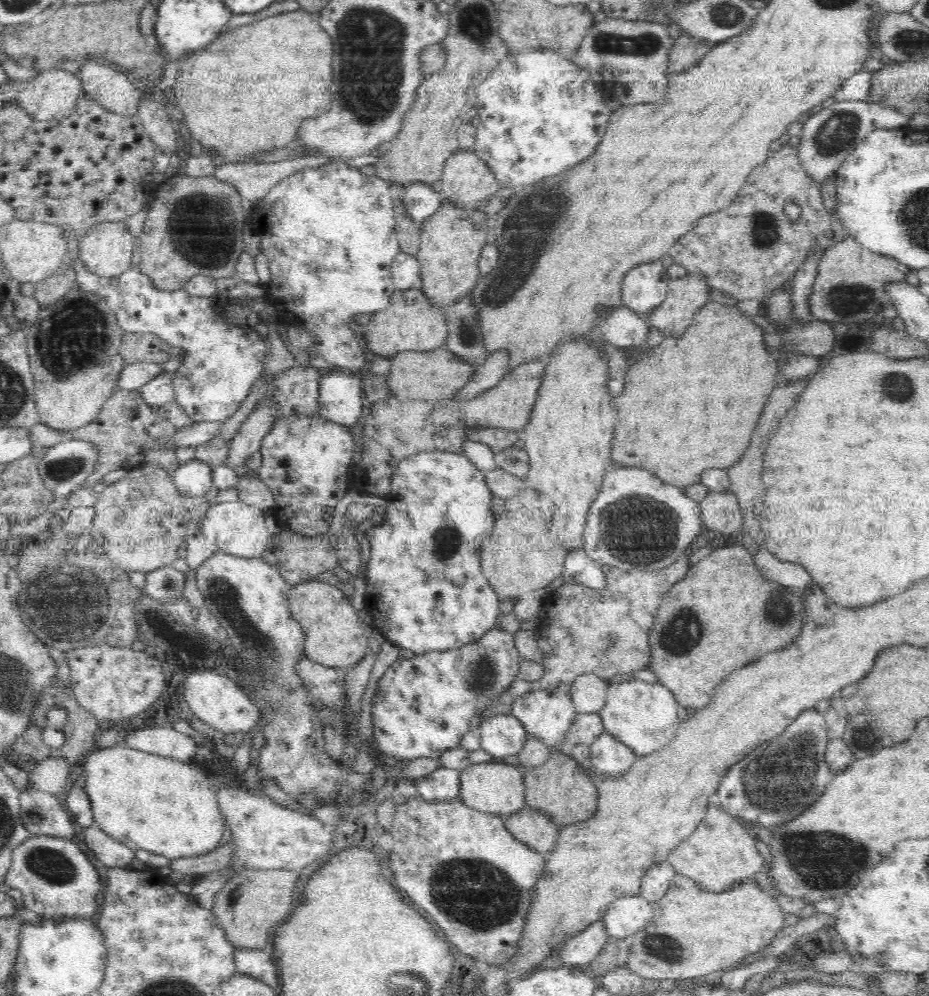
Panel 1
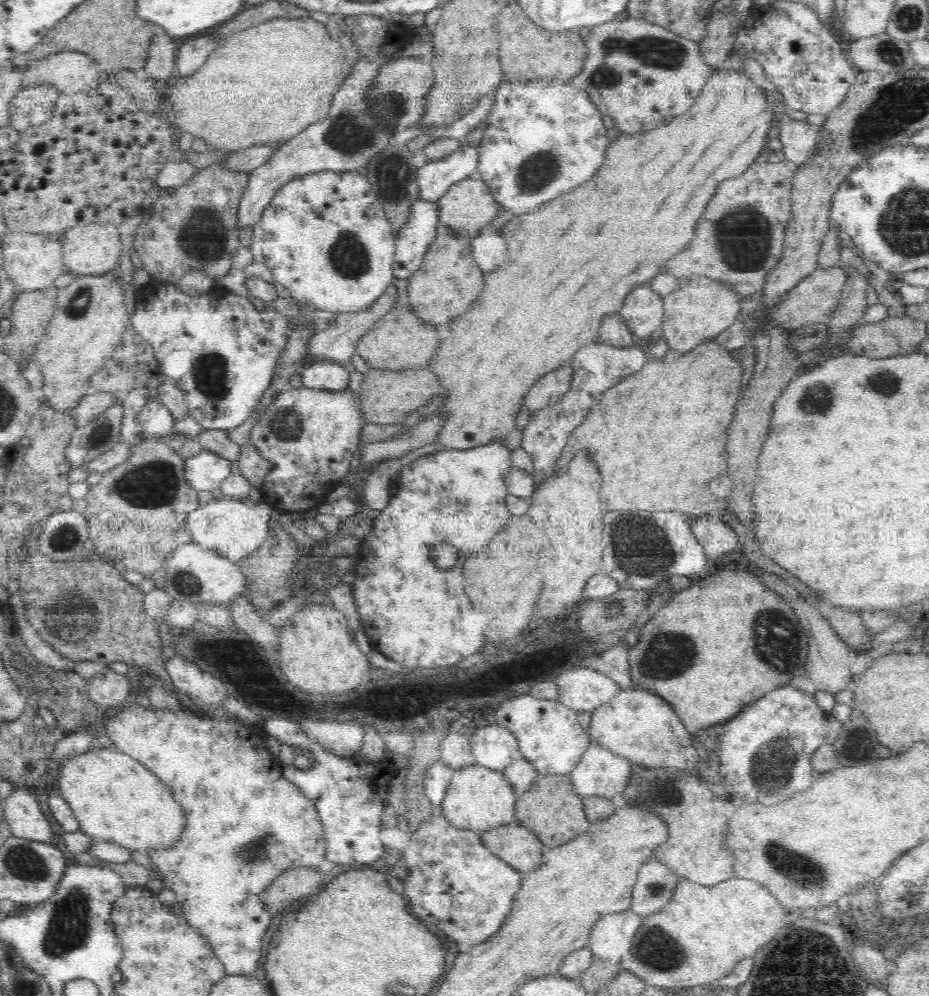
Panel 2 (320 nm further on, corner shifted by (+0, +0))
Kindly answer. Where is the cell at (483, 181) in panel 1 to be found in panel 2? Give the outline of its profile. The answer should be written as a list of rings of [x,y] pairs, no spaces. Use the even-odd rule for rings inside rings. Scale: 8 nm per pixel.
[[[477,176],[464,178],[451,188],[436,203],[438,205],[439,223],[454,230],[455,235],[466,239],[476,238],[480,230],[490,224],[500,209],[490,193],[489,186]]]

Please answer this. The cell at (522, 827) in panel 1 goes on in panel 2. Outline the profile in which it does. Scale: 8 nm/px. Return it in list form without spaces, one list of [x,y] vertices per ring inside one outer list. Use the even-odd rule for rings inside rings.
[[[518,822],[481,831],[479,837],[492,854],[522,874],[530,873],[542,864],[544,844],[533,830]]]

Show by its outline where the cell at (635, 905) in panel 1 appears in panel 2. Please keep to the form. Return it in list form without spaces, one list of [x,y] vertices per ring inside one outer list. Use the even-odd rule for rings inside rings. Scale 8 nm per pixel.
[[[631,910],[605,914],[592,927],[589,947],[594,958],[608,963],[619,962],[629,950],[644,918]]]

